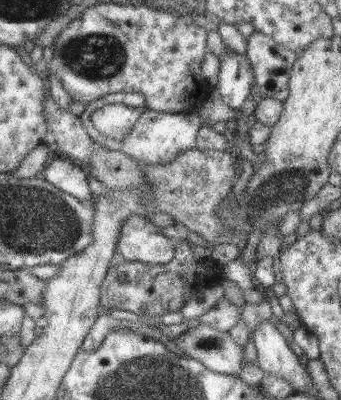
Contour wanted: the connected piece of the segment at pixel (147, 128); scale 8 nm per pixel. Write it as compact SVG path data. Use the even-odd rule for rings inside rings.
M126 91L106 94L96 100L92 100L92 102L84 106L84 110L79 117L88 136L94 142L98 143L98 145L104 145L104 147L108 147L108 149L120 151L136 161L144 161L147 165L163 164L166 161L170 161L172 157L176 157L178 151L194 149L194 147L196 147L198 129L204 126L202 122L200 122L200 118L196 112L156 112L144 105L144 97L142 94ZM114 102L134 107L137 106L139 109L142 109L142 113L140 113L137 121L130 127L130 133L128 133L124 139L120 139L120 141L102 135L102 133L94 128L92 121L90 121L91 112L94 112L94 110L100 108L102 105L114 104Z

